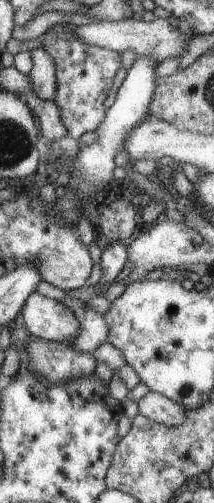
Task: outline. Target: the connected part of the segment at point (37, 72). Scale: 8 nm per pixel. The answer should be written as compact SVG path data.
M42 47L31 54L34 65L28 75L32 88L41 100L53 101L56 91L55 63L50 60Z

